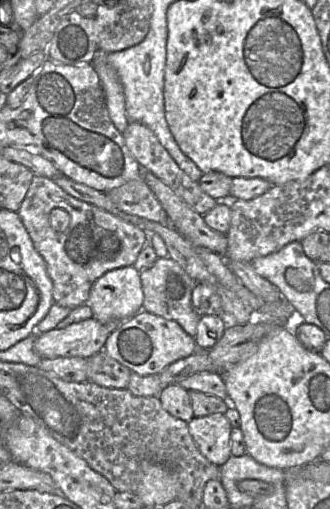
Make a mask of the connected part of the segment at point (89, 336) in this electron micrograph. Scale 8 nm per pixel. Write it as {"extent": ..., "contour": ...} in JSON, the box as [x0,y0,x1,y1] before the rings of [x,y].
{"extent":[34,317,122,358],"contour":[[[92,317],[70,324],[62,329],[55,328],[37,334],[34,341],[34,350],[41,358],[89,358],[103,349],[107,337],[121,324],[121,322],[122,321],[111,321],[108,323],[101,323]]]}

